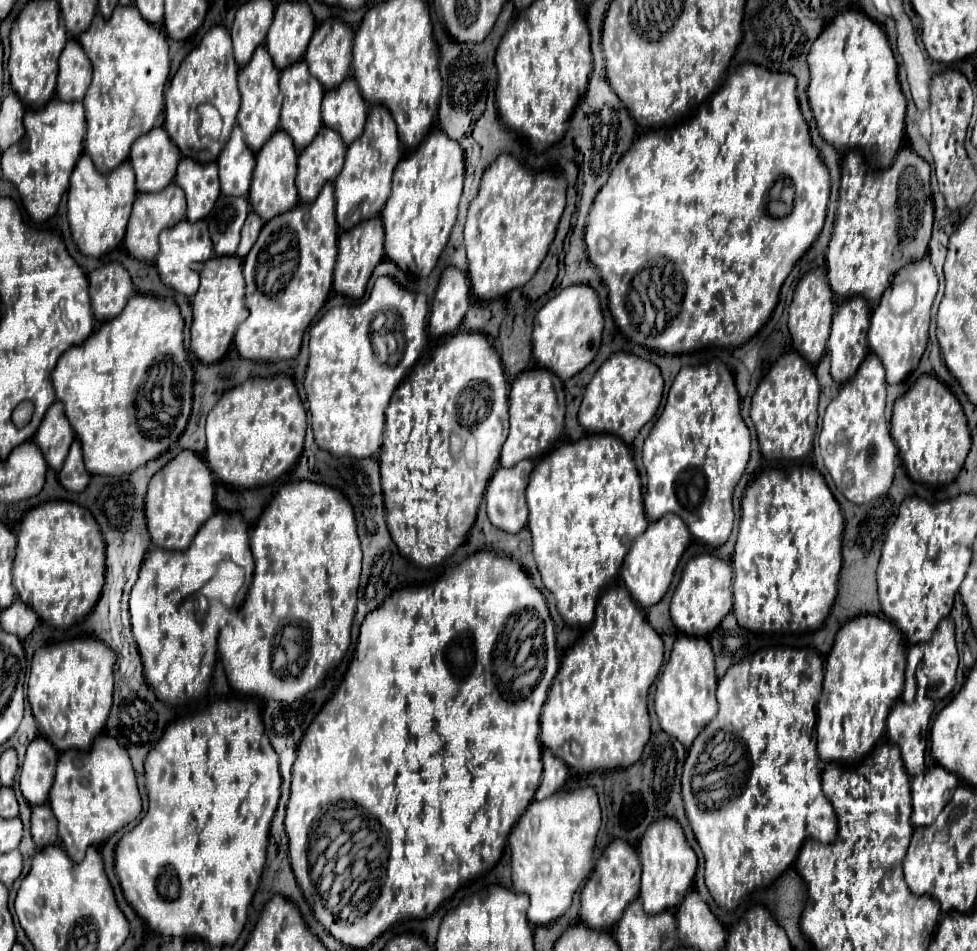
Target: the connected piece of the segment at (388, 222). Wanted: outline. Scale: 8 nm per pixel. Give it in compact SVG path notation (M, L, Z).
M441 128L433 130L419 148L399 160L393 172L393 192L381 212L385 228L385 256L389 260L417 276L427 276L435 268L457 218L463 176L465 156L461 146L445 136Z

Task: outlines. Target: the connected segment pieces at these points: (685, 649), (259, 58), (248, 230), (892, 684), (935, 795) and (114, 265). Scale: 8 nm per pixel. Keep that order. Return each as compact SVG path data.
M681 634L675 640L675 646L671 650L669 662L657 680L655 690L655 712L659 718L661 728L681 740L685 748L693 744L699 730L709 724L717 714L717 700L715 700L715 688L717 688L717 676L715 676L715 656L709 648L707 638L701 636L687 636Z
M263 44L257 46L257 50L253 52L247 66L241 68L239 92L241 92L241 108L237 114L237 124L243 130L247 146L253 152L257 152L265 144L265 140L275 130L279 130L279 114L281 114L281 104L283 104L283 96L279 92L279 70L275 68L275 64Z
M249 210L249 216L247 216L245 226L241 230L241 242L239 242L239 250L237 250L239 258L245 258L249 248L255 244L257 236L259 236L259 230L261 230L261 224L265 224L263 218L259 214L255 214L253 210Z
M879 614L855 616L841 626L825 662L823 694L817 704L817 754L825 762L863 760L885 732L889 708L897 702L905 674L901 630Z
M935 764L927 768L921 776L913 776L911 794L913 794L913 826L929 826L951 800L959 780L957 774Z
M109 262L101 268L95 268L89 274L89 286L93 314L97 320L109 320L117 316L133 294L131 276L119 262Z

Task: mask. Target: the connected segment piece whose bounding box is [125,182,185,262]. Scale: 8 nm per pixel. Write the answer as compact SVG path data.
M171 182L165 190L161 190L157 194L139 192L137 200L133 204L127 234L125 234L127 252L139 260L153 262L157 256L157 240L159 240L161 230L167 228L169 224L177 224L177 220L183 220L183 218L185 218L185 192L181 190L179 184Z

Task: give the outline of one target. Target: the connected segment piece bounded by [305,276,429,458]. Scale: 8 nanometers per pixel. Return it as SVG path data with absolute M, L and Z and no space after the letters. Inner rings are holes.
M381 276L375 280L373 290L363 304L335 306L309 330L305 392L311 410L311 428L321 450L331 452L333 456L353 458L377 454L381 448L385 408L389 404L389 398L397 384L413 368L425 346L427 314L429 304L425 294L409 292L391 276ZM385 310L393 310L403 318L405 352L397 366L381 364L369 340L371 320Z

